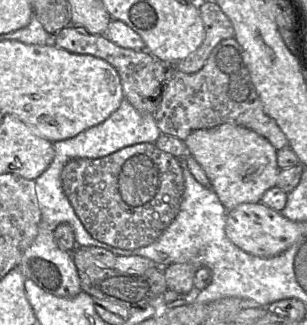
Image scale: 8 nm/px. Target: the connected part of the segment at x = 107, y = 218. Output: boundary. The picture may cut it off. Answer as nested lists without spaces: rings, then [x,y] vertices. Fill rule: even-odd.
[[[154,143],[135,144],[97,159],[71,159],[62,169],[61,181],[89,234],[124,250],[145,247],[157,240],[176,218],[185,189],[180,160]]]

